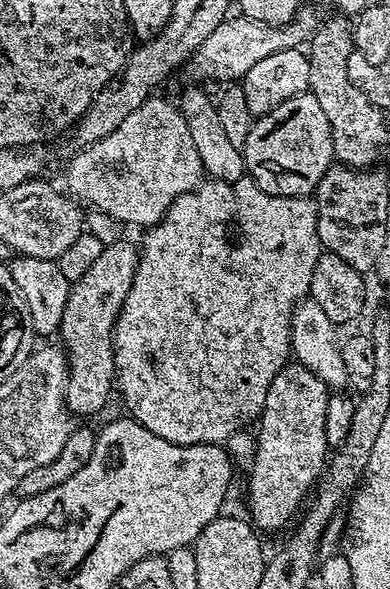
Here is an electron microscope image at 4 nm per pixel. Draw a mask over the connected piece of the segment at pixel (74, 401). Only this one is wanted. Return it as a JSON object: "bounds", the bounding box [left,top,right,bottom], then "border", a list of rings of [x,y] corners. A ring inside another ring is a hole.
{"bounds":[57,241,139,417],"border":[[[120,241],[117,243],[104,246],[101,257],[97,257],[97,262],[87,270],[85,277],[81,277],[75,283],[71,284],[71,292],[69,293],[69,301],[65,301],[65,313],[61,317],[61,325],[59,326],[57,335],[58,338],[63,338],[61,342],[62,350],[67,357],[67,407],[71,410],[72,415],[82,417],[82,415],[95,415],[107,403],[107,398],[110,397],[111,391],[113,395],[113,384],[115,383],[115,350],[113,349],[113,337],[111,332],[115,330],[115,322],[121,313],[121,309],[125,305],[125,297],[129,297],[129,289],[133,285],[133,277],[137,273],[137,265],[139,264],[139,253],[136,244]]]}

